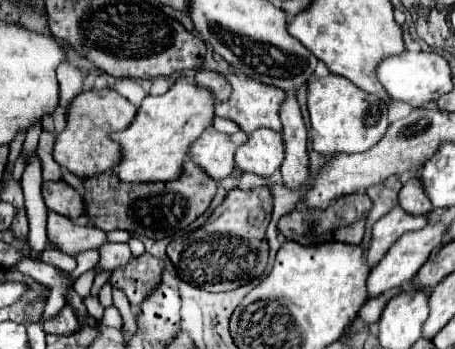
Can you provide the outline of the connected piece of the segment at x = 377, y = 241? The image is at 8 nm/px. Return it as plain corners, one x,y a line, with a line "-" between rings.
396,205
390,213
386,213
382,219
378,219
372,227
372,241
366,255
368,267
374,267
386,251
408,231
418,231
426,225
426,217
414,217
402,211
400,205

